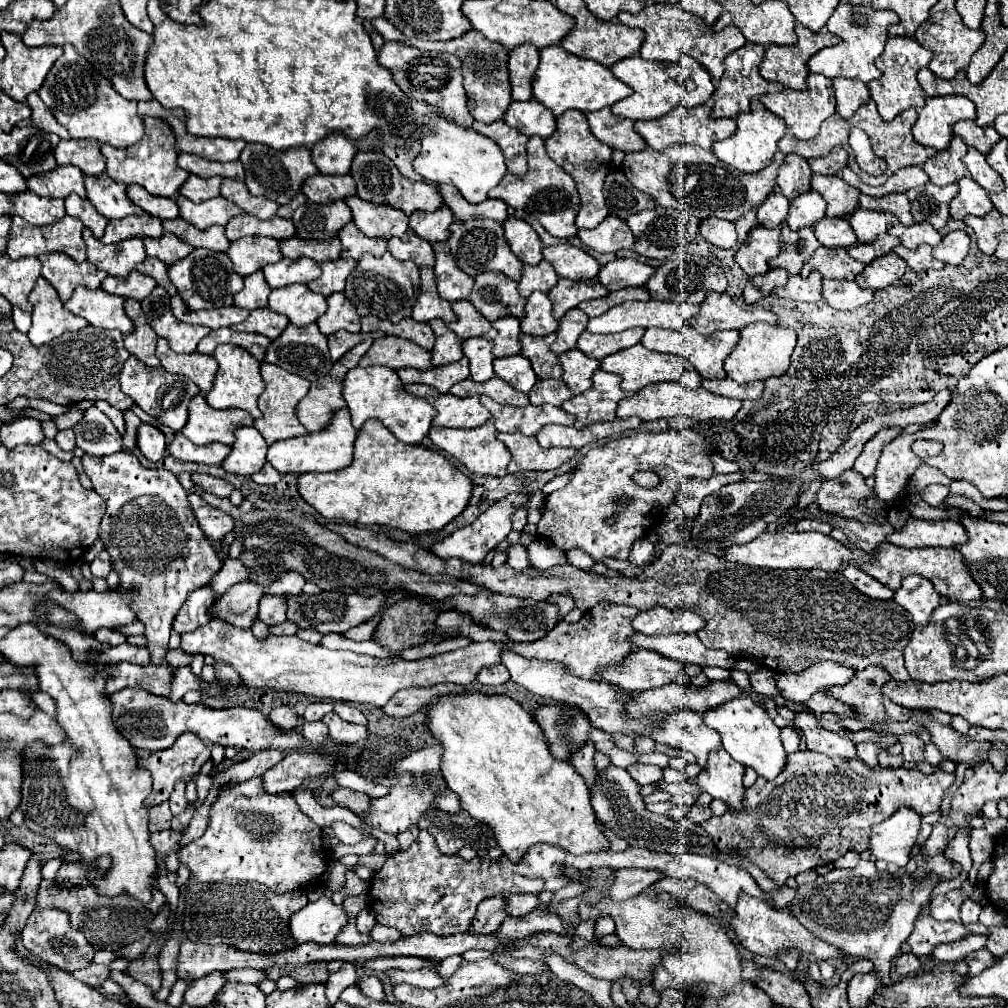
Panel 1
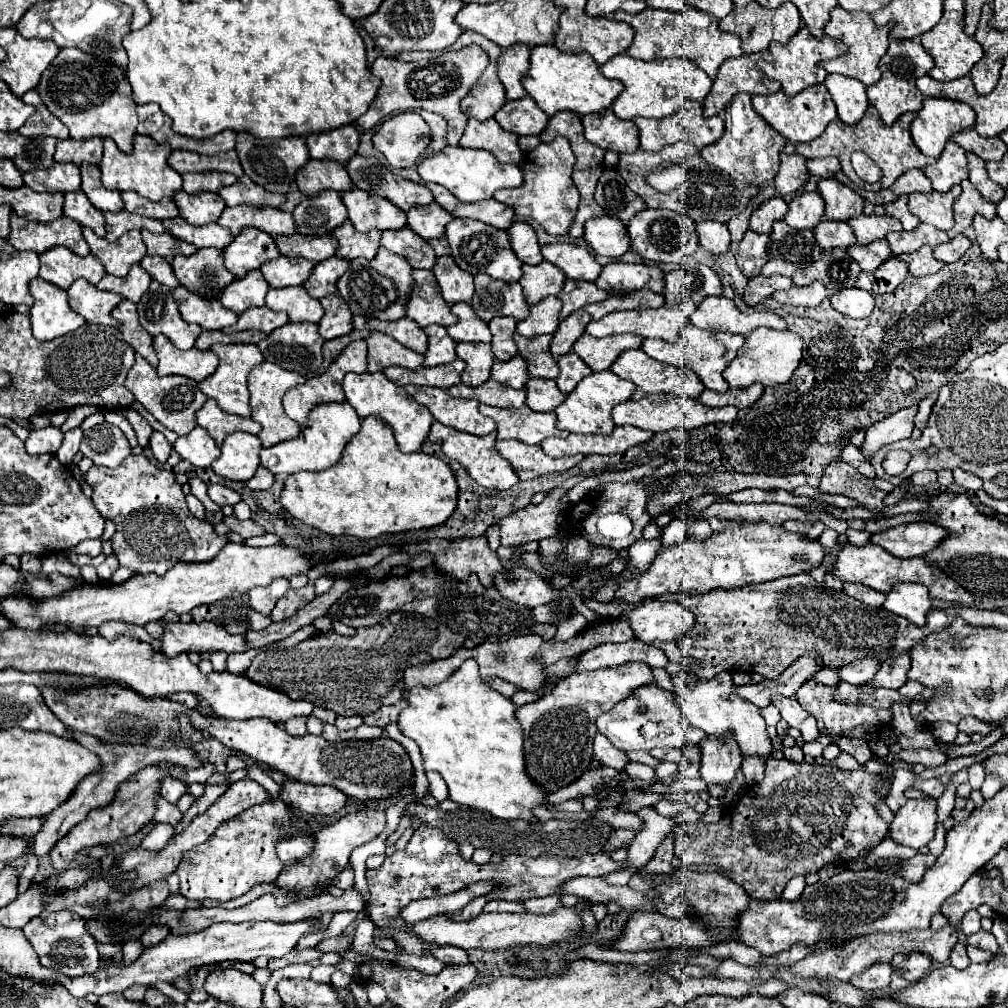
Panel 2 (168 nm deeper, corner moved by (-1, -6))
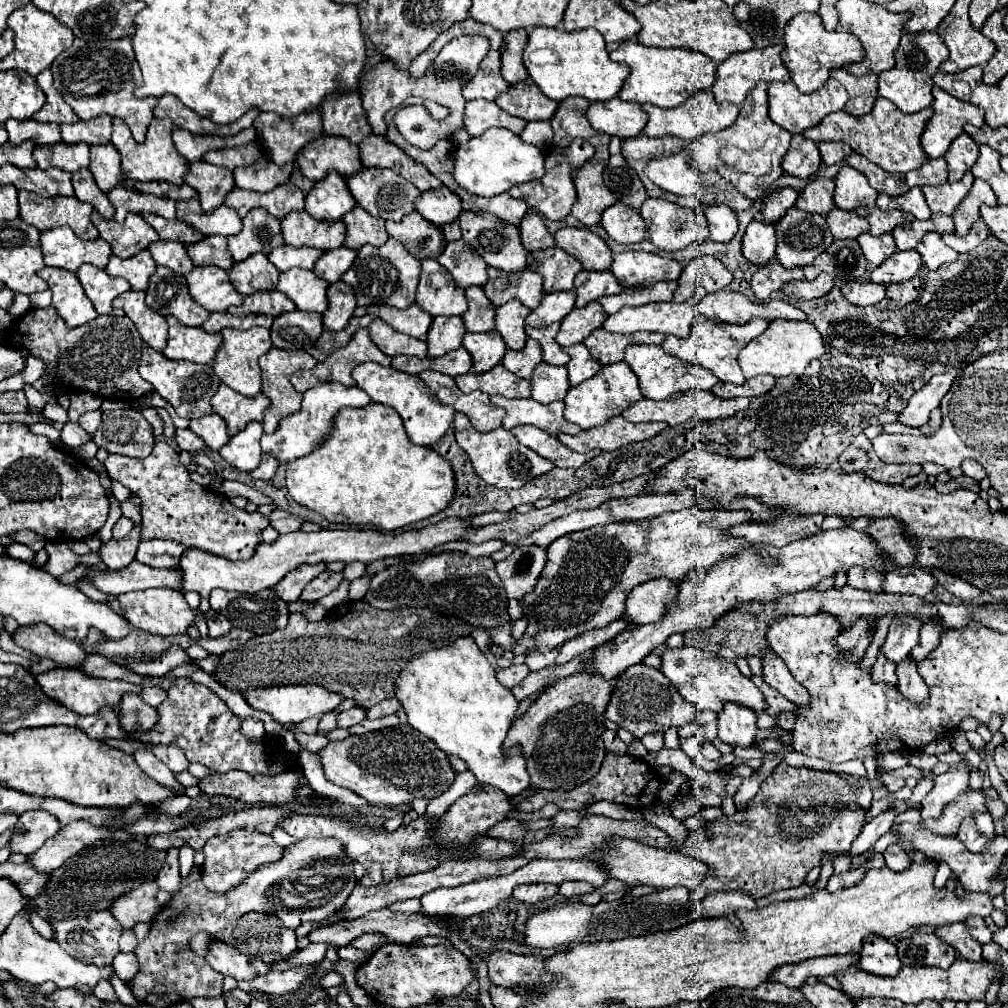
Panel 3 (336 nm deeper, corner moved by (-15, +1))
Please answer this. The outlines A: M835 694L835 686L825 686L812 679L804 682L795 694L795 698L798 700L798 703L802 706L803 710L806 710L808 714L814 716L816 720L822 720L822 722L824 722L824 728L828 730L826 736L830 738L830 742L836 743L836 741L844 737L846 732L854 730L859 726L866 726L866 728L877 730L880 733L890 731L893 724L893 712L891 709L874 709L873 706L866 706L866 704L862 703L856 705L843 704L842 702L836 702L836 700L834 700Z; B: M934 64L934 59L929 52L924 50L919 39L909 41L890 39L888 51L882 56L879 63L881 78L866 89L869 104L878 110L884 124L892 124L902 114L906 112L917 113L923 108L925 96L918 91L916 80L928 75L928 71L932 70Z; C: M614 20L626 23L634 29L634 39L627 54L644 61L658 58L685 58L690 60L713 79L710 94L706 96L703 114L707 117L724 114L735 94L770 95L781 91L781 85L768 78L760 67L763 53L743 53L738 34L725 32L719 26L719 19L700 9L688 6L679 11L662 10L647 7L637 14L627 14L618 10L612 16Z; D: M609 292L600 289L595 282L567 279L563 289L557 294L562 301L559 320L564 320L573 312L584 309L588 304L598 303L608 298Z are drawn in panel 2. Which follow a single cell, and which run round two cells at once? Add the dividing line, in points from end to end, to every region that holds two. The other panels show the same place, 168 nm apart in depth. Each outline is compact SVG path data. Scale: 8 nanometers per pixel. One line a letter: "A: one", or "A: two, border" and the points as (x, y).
A: one
B: one
C: two, border (743, 53), (729, 57), (718, 68), (713, 79)
D: one

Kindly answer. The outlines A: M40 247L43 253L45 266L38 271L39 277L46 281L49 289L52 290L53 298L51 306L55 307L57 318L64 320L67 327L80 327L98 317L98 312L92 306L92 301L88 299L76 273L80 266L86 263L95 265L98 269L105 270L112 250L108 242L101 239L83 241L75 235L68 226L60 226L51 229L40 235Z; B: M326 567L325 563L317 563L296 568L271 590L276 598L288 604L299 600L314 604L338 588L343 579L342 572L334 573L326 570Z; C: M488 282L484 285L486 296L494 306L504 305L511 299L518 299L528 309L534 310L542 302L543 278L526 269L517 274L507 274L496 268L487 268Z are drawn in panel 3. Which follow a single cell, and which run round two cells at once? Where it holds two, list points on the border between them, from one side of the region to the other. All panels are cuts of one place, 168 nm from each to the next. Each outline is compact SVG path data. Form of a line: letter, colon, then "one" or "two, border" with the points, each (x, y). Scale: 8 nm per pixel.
A: two, border (45, 266), (58, 266), (75, 273)
B: two, border (325, 570), (320, 572), (302, 589), (299, 599)
C: one

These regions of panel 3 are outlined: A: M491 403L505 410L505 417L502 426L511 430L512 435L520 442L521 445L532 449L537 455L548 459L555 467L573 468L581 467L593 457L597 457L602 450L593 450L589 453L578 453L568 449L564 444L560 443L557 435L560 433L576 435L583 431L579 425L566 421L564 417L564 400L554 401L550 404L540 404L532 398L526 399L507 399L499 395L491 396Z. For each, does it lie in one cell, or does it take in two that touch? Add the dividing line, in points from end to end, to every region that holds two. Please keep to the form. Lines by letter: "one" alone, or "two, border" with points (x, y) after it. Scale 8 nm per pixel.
A: two, border (511, 430), (515, 426), (531, 424), (556, 436)

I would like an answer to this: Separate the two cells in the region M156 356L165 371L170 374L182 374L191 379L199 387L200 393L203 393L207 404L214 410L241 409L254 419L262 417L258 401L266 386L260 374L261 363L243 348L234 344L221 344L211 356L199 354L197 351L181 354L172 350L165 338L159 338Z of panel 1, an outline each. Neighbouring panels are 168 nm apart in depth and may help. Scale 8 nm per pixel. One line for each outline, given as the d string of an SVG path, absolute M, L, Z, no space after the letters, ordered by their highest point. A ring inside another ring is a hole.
M159 338L156 356L165 371L170 372L170 374L187 376L199 387L199 391L203 395L207 394L213 387L218 362L212 355L199 354L197 351L181 354L172 350L165 338Z
M221 344L212 356L218 362L218 370L213 387L204 394L207 404L214 410L241 409L254 419L261 418L262 413L258 408L258 401L266 387L260 374L261 363L250 356L248 351L234 344Z

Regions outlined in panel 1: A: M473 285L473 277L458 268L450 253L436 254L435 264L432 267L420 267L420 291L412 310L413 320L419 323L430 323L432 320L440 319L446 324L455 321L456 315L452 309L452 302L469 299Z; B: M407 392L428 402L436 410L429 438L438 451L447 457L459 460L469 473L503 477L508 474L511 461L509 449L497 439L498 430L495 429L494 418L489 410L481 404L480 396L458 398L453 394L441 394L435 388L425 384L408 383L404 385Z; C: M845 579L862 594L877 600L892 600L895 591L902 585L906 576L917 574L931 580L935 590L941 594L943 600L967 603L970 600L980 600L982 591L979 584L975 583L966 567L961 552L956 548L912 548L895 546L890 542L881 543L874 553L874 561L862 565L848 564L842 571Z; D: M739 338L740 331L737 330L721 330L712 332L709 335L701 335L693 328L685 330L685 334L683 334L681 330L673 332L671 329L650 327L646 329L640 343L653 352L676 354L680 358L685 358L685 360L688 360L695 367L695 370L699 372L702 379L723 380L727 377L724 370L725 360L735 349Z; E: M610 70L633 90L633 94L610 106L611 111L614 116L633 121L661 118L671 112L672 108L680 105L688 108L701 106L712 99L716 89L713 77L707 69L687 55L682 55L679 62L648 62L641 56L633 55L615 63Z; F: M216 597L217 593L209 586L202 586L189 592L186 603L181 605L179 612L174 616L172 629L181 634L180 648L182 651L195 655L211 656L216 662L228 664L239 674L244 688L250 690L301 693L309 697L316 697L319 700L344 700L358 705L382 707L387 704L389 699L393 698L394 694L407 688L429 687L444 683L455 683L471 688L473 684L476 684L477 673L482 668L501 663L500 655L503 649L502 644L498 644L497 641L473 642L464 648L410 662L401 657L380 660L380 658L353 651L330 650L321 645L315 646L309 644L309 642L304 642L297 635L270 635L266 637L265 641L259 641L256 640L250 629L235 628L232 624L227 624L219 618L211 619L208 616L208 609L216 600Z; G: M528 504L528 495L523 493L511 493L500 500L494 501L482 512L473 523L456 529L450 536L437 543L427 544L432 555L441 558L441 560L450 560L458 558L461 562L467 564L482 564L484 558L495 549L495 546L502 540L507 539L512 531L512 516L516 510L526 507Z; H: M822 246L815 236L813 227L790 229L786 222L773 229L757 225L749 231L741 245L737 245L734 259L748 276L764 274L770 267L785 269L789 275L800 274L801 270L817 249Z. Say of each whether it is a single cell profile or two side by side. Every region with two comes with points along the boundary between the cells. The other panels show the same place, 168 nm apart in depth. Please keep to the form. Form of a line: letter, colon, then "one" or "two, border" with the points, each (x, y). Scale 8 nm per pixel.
A: two, border (432, 266), (437, 292), (451, 302)
B: two, border (492, 417), (489, 417), (480, 425), (471, 428), (434, 426)
C: two, border (857, 566), (876, 579), (894, 591)
D: one
E: one
F: two, border (211, 619), (193, 631), (181, 634)
G: one
H: two, border (781, 226), (780, 248), (778, 253), (767, 261), (769, 267)

